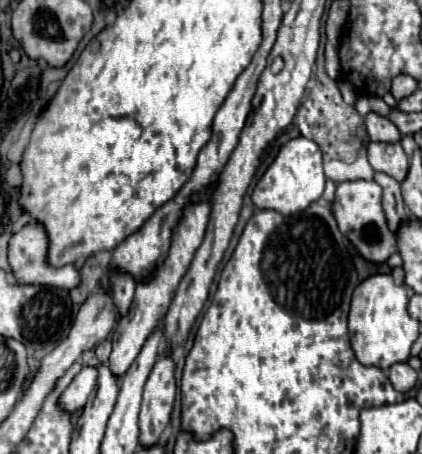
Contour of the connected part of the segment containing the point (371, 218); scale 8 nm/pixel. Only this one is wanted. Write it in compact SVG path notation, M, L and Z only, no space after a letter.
M355 179L355 181L337 183L337 193L333 201L333 215L337 219L339 231L355 245L355 249L367 261L373 261L373 263L385 263L397 251L397 239L389 231L387 221L385 221L385 213L381 207L381 195L383 191L375 181Z

